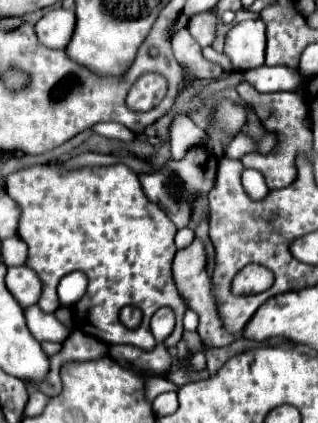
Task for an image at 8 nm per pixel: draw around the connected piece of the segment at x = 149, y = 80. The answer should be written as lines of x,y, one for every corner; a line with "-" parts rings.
148,72
134,82
126,102
130,108
138,112
146,112
162,102
162,98
166,96
166,90
168,90
168,80
156,72

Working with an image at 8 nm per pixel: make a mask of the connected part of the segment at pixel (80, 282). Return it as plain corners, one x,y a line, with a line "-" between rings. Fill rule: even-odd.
84,272
66,274
58,284
58,296
62,306
76,304
86,294
86,286
88,286
88,278

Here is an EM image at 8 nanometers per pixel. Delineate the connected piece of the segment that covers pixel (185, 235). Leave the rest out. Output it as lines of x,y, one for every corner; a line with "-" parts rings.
182,228
182,230
176,232
176,248
178,248
178,250
186,248
192,240
194,240
194,232
192,232
190,228

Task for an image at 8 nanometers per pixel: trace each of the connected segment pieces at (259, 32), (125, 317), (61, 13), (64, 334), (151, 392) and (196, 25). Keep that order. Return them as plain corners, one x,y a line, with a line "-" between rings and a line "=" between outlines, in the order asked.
246,20
236,24
226,34
224,52
232,60
235,70
249,70
264,64
266,26
262,20
=
124,306
122,310
120,310
120,322
126,326
126,328
130,328
130,330
134,330
137,328
142,321
142,312
139,308
134,306
=
54,8
48,14
40,18
36,24
36,34
42,44
48,48
66,48
76,26
76,14
74,10
66,8
=
30,306
24,310
30,332
40,342
62,342
70,336
70,330
56,320
54,314
42,312
38,306
=
150,378
148,384
146,384
146,394
148,394
148,400
156,398
158,394
162,392
178,392
180,386
176,386
174,382
170,382
168,378
=
212,10
200,12
196,16
190,18
188,22
188,32
192,34
192,38
200,44
200,46
210,46
216,38
216,22
218,22
218,14

